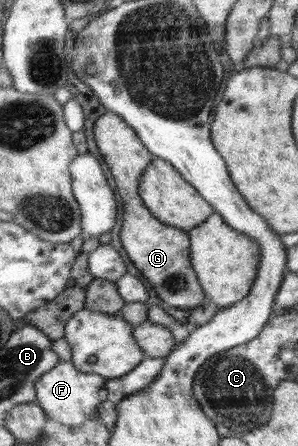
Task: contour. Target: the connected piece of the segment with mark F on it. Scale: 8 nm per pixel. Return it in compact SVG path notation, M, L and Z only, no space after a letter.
M59 361L58 364L44 373L35 382L36 399L45 413L53 421L69 427L83 425L98 415L98 406L107 400L106 379L97 374L79 371L70 361Z

